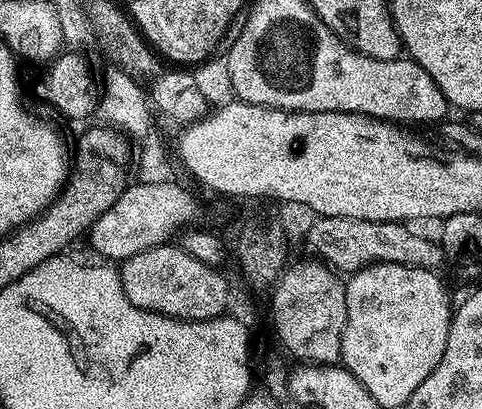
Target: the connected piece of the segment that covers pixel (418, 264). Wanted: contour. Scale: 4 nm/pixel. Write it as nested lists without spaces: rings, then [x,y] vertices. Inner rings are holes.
[[[317,217],[314,220],[314,225],[309,229],[309,245],[314,249],[316,256],[320,258],[324,264],[332,267],[338,274],[352,275],[357,272],[358,269],[362,269],[365,265],[372,265],[378,261],[390,261],[391,263],[399,263],[400,265],[410,265],[416,269],[431,269],[434,271],[440,270],[440,265],[443,265],[443,250],[436,240],[428,241],[421,233],[416,233],[416,228],[410,227],[404,221],[364,221],[363,219],[347,219],[346,217]]]

